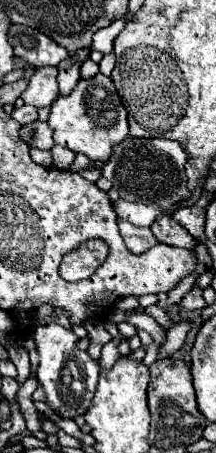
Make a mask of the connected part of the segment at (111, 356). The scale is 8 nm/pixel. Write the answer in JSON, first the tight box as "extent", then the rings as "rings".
{"extent":[100,334,124,368],"rings":[[[118,334],[118,336],[112,338],[108,344],[102,346],[102,356],[100,356],[100,366],[102,366],[102,368],[108,368],[110,364],[114,364],[114,360],[120,356],[118,344],[120,344],[122,340],[124,340],[124,336]]]}

